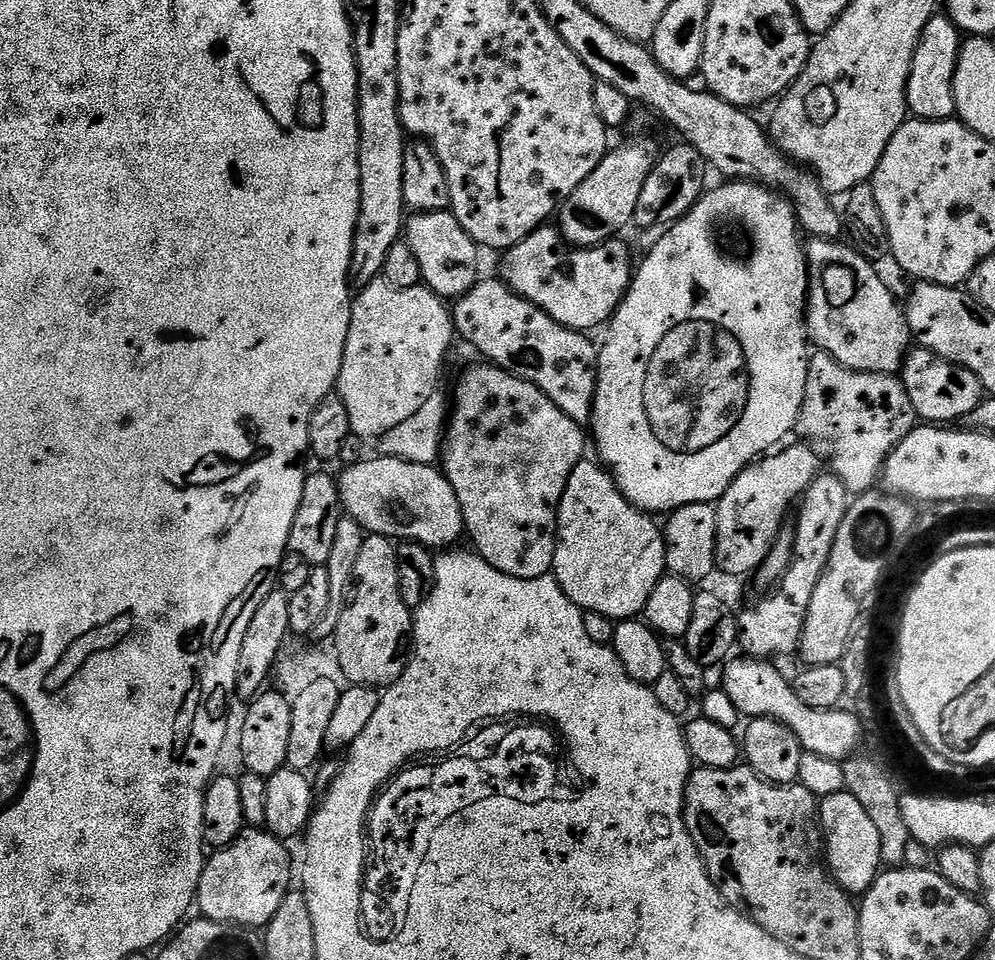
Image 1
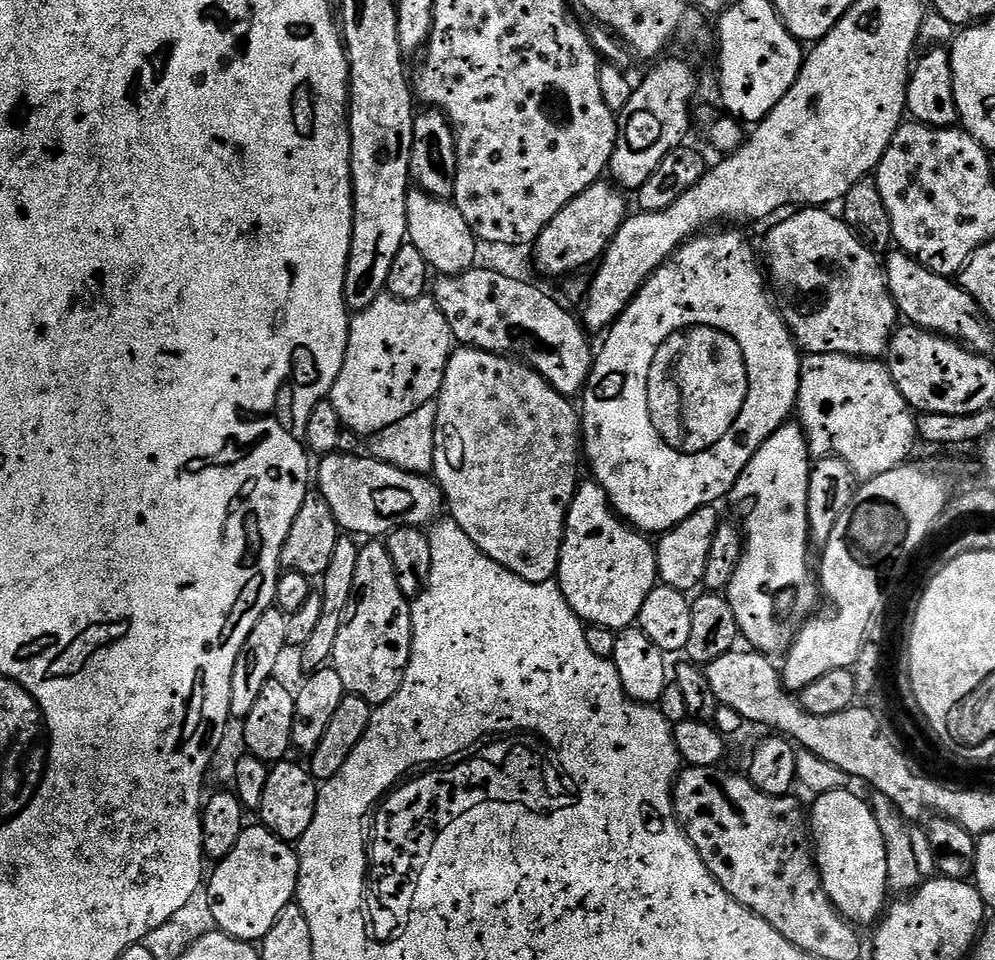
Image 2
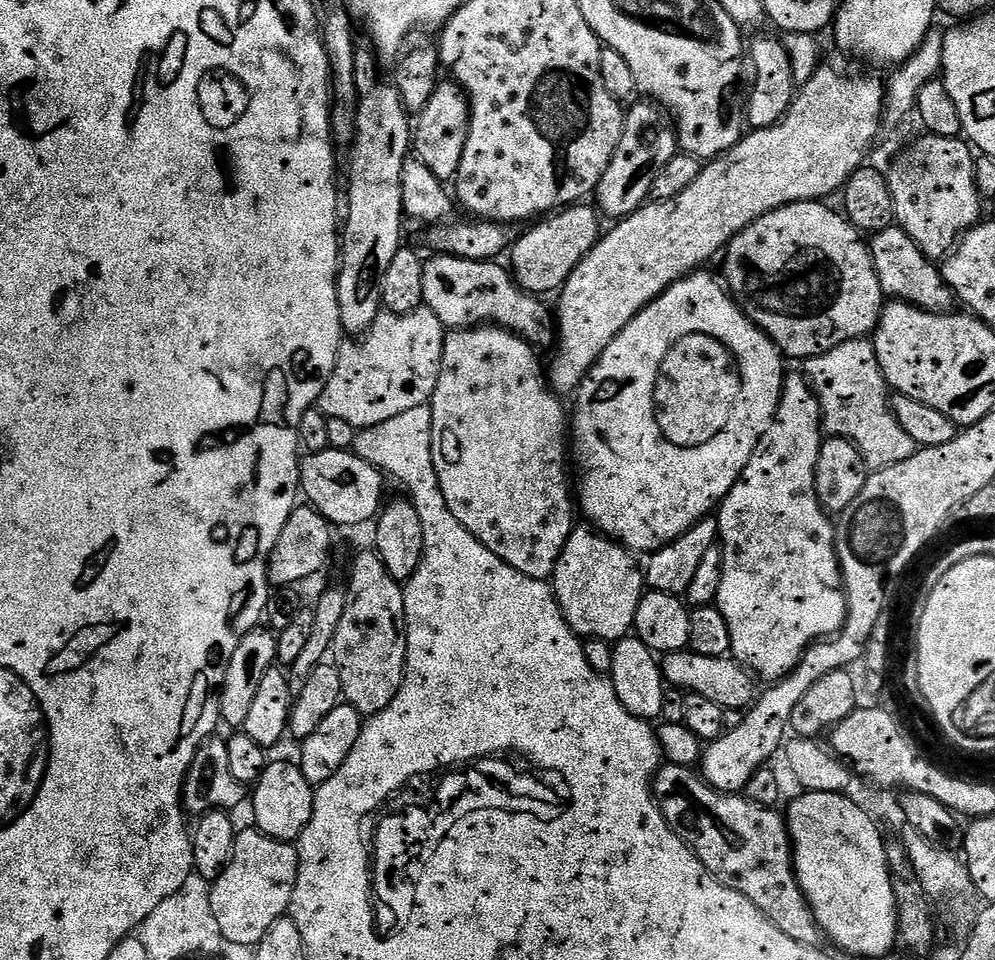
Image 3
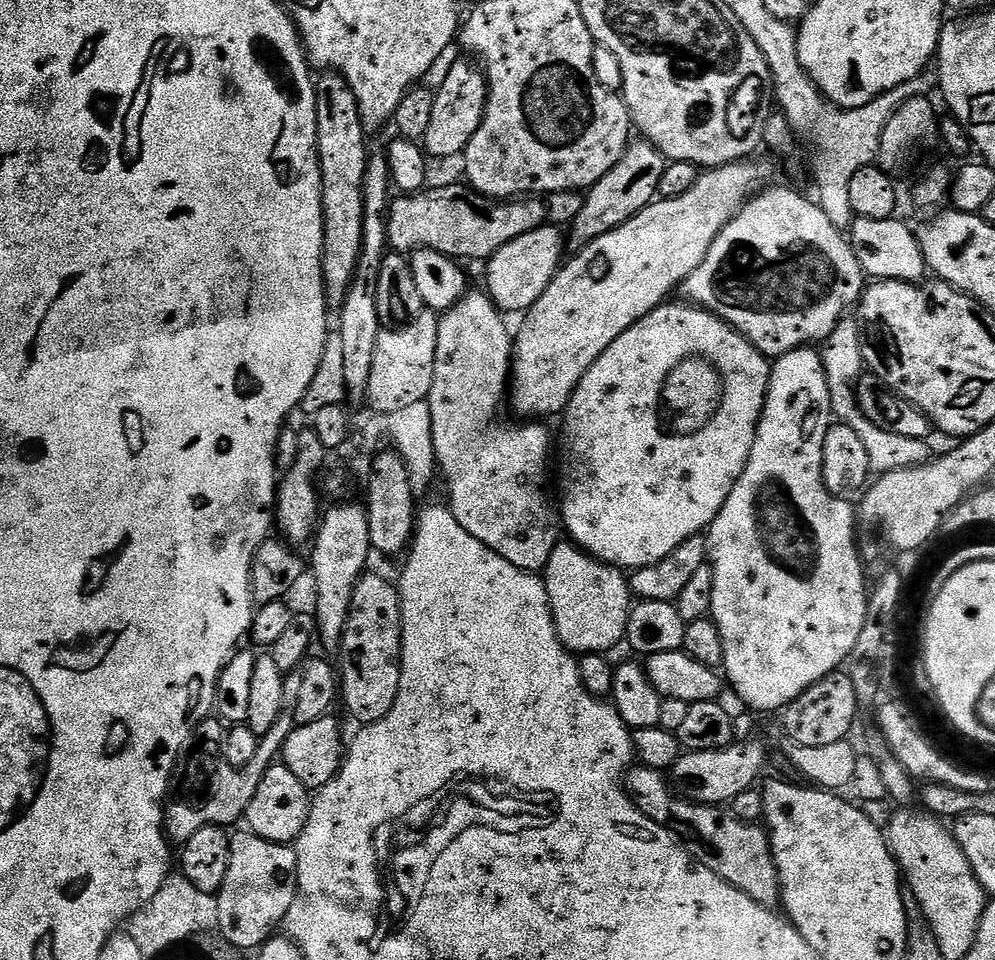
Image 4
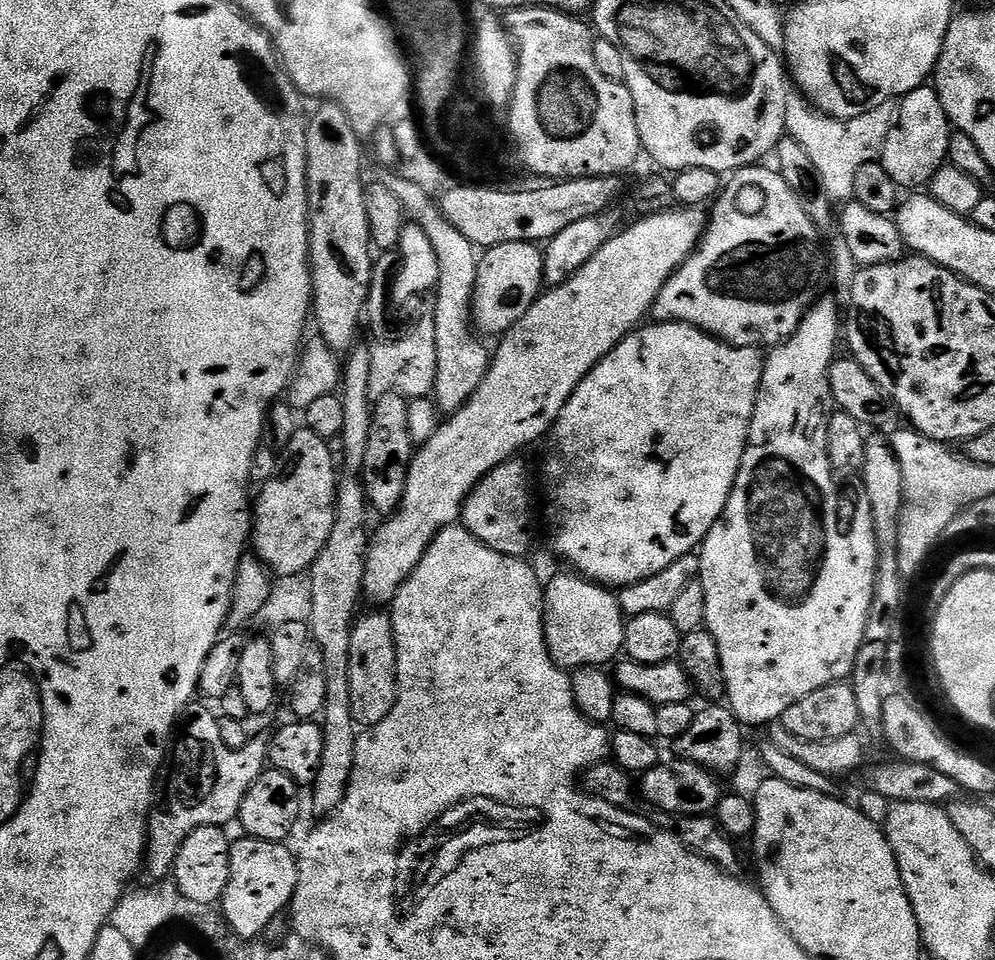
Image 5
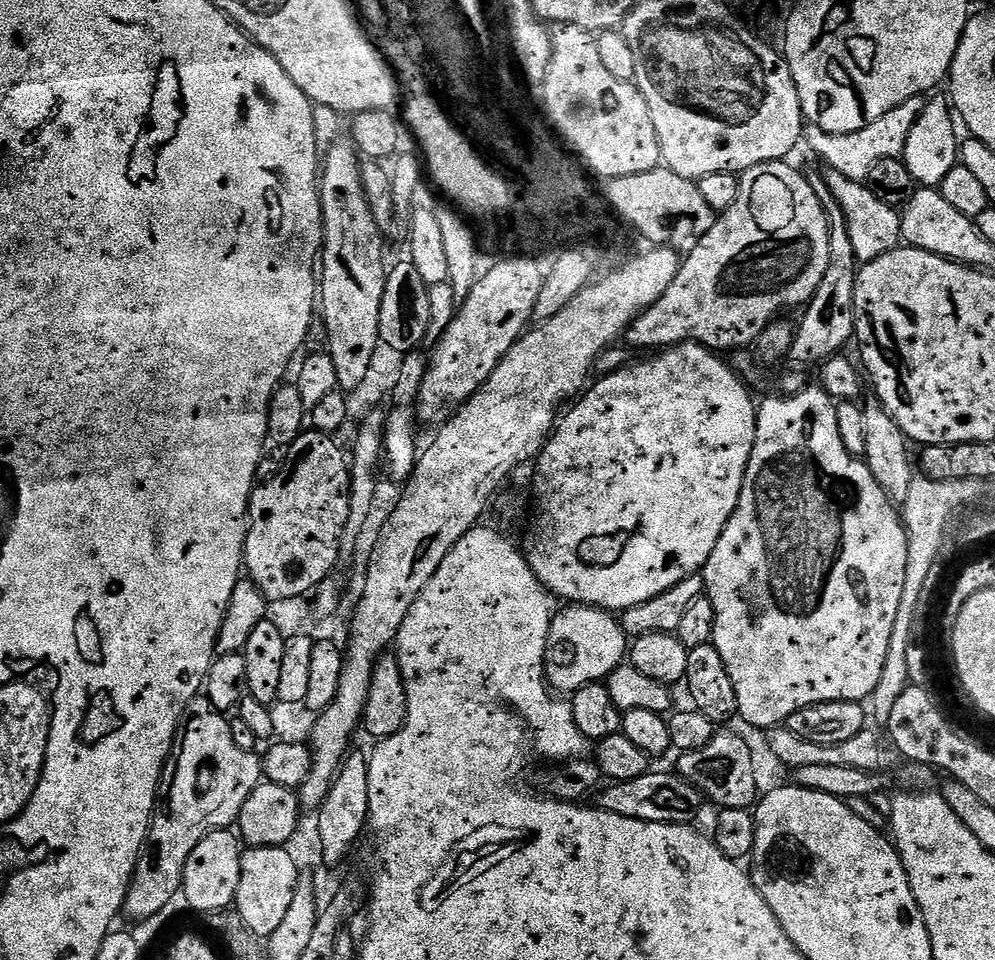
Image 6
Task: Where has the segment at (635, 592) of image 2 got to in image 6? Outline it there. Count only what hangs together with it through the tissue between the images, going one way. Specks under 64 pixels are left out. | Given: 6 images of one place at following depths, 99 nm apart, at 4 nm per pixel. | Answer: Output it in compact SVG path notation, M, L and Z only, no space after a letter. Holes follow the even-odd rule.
M569 603L560 613L557 611L553 615L548 627L544 646L544 678L548 681L548 687L557 693L571 694L585 683L600 682L607 678L625 659L629 647L629 637L613 613L594 608L591 604Z

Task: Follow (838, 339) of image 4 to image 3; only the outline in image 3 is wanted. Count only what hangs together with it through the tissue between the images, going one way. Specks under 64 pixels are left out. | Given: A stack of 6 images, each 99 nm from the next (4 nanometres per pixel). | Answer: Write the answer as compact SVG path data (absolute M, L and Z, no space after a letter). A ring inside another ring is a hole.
M871 339L847 340L834 346L834 350L812 356L803 361L802 372L820 403L823 431L828 436L849 440L860 451L869 469L879 470L906 462L906 458L918 451L910 434L902 430L892 413L890 389L878 366Z

